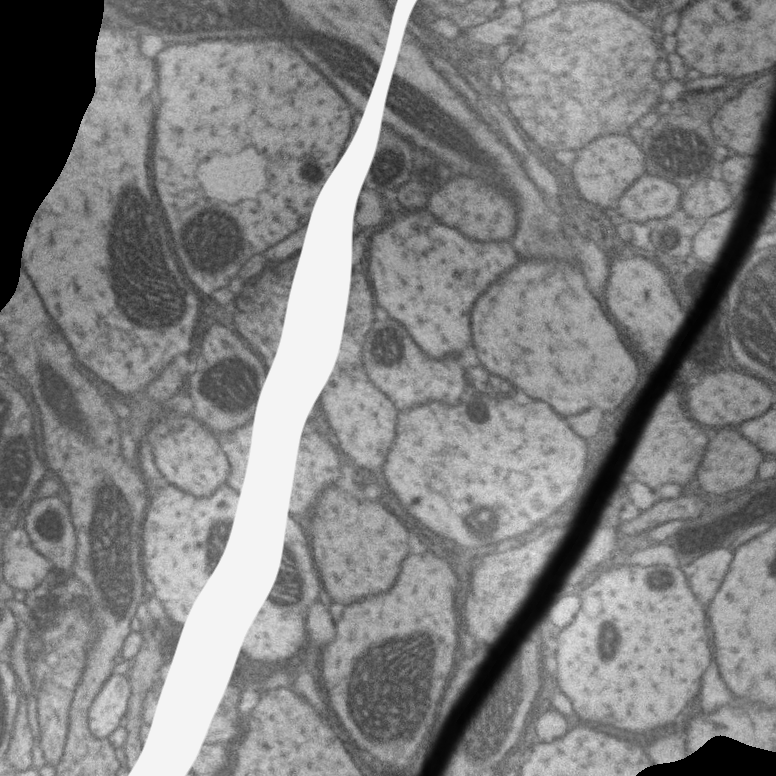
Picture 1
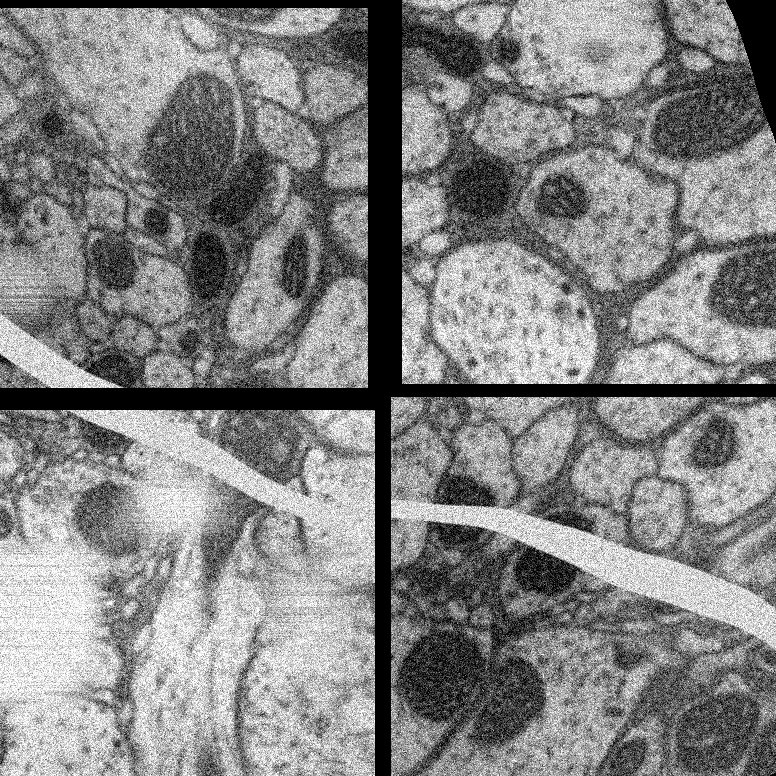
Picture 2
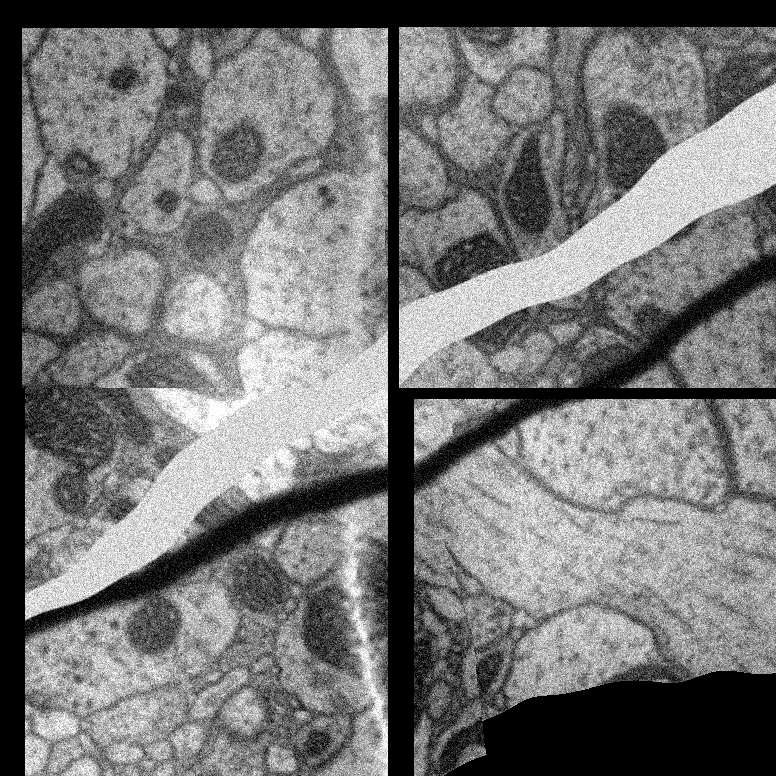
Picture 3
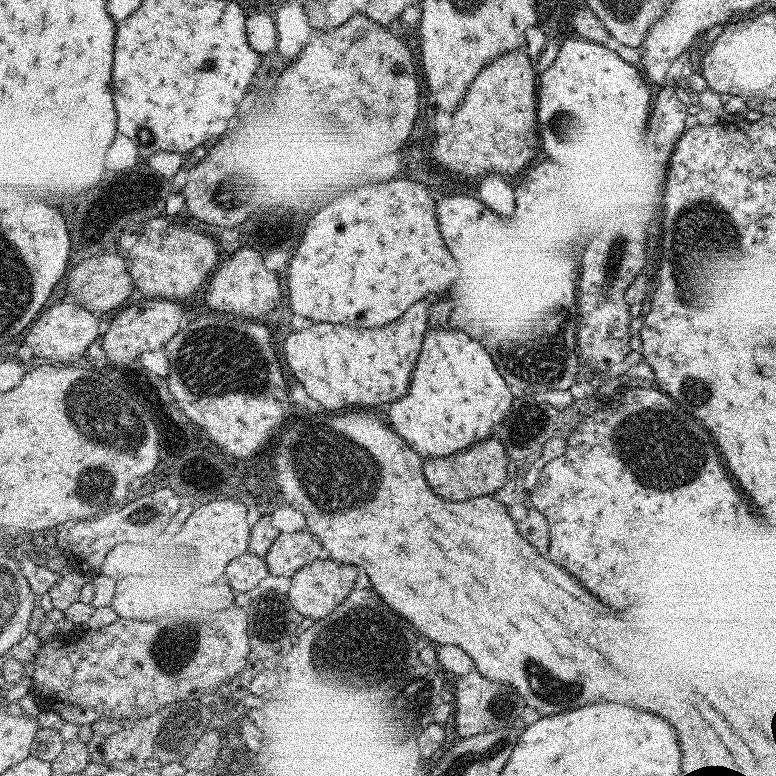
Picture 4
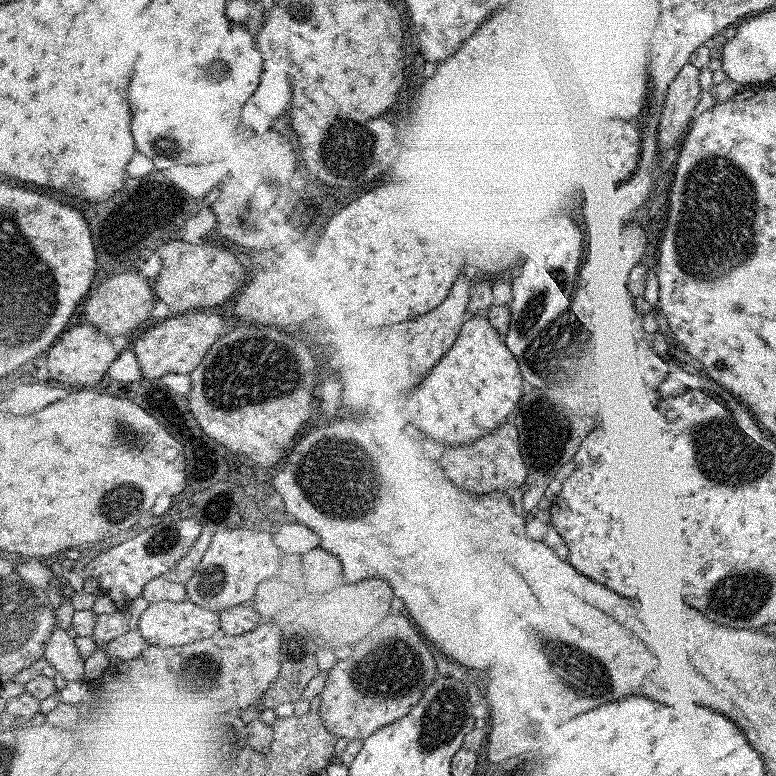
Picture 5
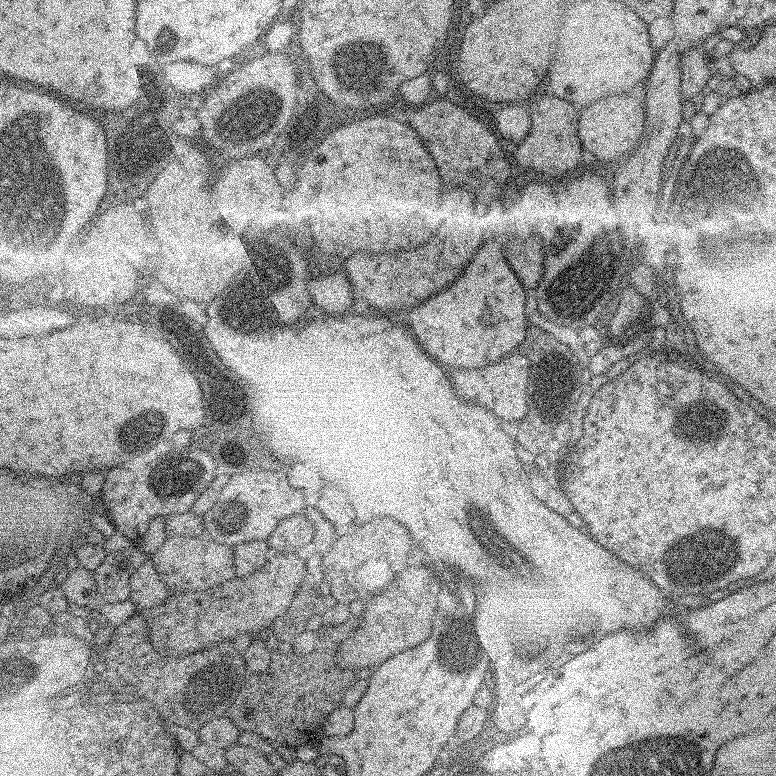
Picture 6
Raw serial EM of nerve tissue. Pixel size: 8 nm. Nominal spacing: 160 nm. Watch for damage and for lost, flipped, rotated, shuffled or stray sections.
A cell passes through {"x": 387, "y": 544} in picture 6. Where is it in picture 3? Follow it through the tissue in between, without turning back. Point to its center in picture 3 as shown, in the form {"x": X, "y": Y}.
{"x": 309, "y": 550}

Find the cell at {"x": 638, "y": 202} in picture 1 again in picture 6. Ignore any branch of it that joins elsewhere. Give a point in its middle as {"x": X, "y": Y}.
{"x": 337, "y": 506}

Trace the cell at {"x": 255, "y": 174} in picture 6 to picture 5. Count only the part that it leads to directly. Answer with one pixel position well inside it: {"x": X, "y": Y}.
{"x": 282, "y": 295}

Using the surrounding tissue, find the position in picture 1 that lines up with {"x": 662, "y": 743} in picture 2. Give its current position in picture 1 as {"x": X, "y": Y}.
{"x": 24, "y": 385}

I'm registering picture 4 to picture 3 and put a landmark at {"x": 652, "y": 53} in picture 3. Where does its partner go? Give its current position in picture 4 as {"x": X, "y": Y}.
{"x": 752, "y": 189}

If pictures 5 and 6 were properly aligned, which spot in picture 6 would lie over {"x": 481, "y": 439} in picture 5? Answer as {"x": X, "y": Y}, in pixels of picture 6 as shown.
{"x": 486, "y": 387}

